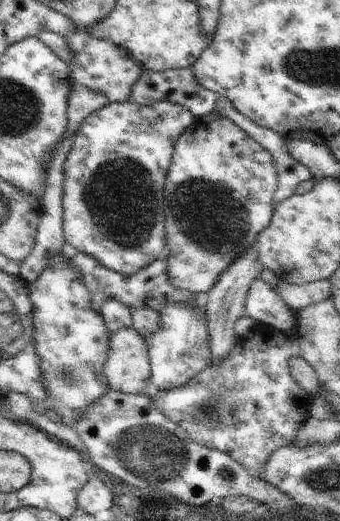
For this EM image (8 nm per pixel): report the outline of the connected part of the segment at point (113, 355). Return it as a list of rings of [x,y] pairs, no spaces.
[[[121,328],[111,335],[104,373],[110,389],[123,394],[142,395],[151,378],[146,341],[132,328]]]

